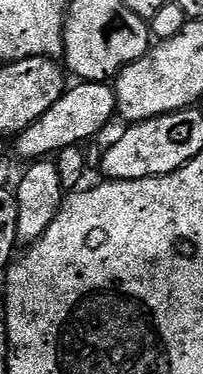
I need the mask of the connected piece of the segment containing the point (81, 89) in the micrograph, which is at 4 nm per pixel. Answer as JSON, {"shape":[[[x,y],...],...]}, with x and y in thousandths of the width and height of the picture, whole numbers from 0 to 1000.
{"shape":[[[379,217],[325,241],[315,254],[192,313],[148,340],[79,364],[84,414],[128,430],[217,428],[276,417],[335,390],[414,388],[473,374],[478,358],[576,307],[576,249],[532,219],[448,222]]]}

